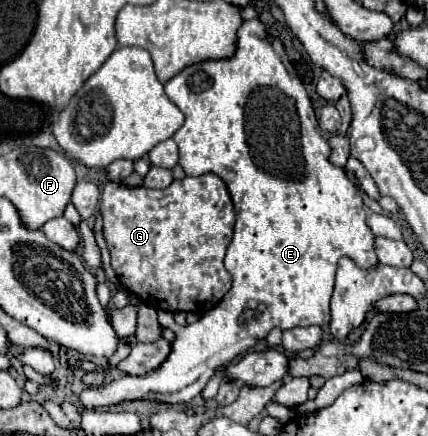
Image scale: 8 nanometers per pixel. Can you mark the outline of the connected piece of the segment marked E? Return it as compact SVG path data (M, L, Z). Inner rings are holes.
M258 19L252 21L244 21L242 27L238 29L238 47L236 47L236 55L230 59L220 59L220 61L202 61L196 65L186 67L184 71L180 71L176 77L172 77L166 83L166 95L170 97L172 103L178 105L178 109L184 113L186 121L184 125L174 133L174 141L180 149L180 165L186 171L186 175L202 175L202 173L216 173L228 187L232 203L234 203L234 213L236 213L236 227L234 227L234 237L228 245L226 251L226 259L224 265L228 269L228 273L234 277L234 285L232 289L226 293L226 297L210 311L206 311L196 323L192 325L179 325L173 320L173 313L158 309L157 319L161 326L171 329L176 333L176 339L170 345L170 353L166 357L166 361L160 363L160 367L152 369L146 375L126 375L120 379L110 381L108 385L102 387L84 387L82 393L78 395L80 403L84 405L84 409L98 409L98 407L114 407L118 403L124 401L136 401L136 399L146 399L146 401L160 401L160 403L188 403L192 401L196 395L200 395L200 391L206 387L208 379L216 373L218 367L226 365L228 361L232 361L234 357L238 357L240 353L246 353L248 349L256 347L258 341L264 341L266 335L270 333L270 329L278 327L282 331L298 327L298 325L326 325L330 323L330 297L332 297L332 289L334 289L334 275L336 275L336 267L338 267L338 259L342 257L350 257L360 269L376 269L378 267L378 259L374 253L374 233L372 229L366 225L366 209L362 203L362 195L358 191L358 187L348 181L344 169L334 167L330 163L330 153L332 147L328 143L328 139L322 139L322 135L318 133L318 121L310 103L310 97L305 89L301 78L295 73L295 69L288 58L284 45L272 37L266 29L266 25Z

